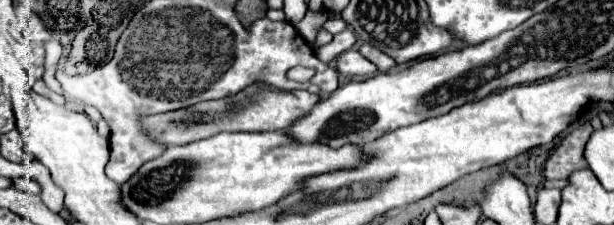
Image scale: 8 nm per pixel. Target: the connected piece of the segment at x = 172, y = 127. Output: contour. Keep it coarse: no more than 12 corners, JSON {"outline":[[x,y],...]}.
{"outline":[[265,84],[143,116],[151,138],[183,146],[219,132],[285,130],[321,100]]}

